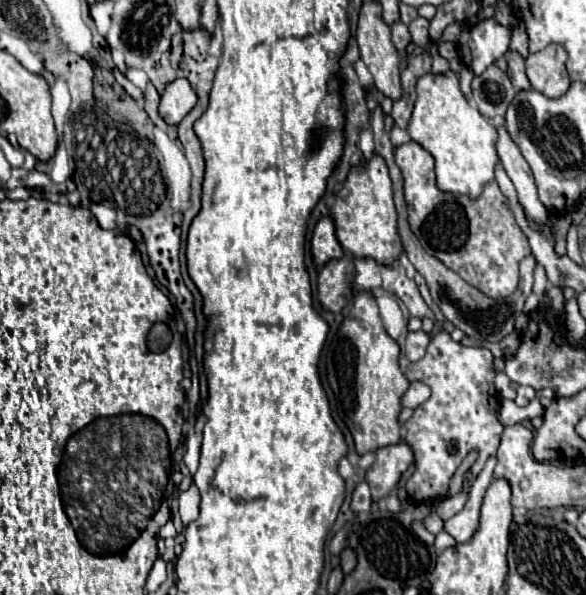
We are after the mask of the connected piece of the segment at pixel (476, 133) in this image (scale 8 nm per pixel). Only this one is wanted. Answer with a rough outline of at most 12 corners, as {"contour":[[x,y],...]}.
{"contour":[[454,71],[416,81],[410,137],[442,191],[494,179],[496,129]]}

